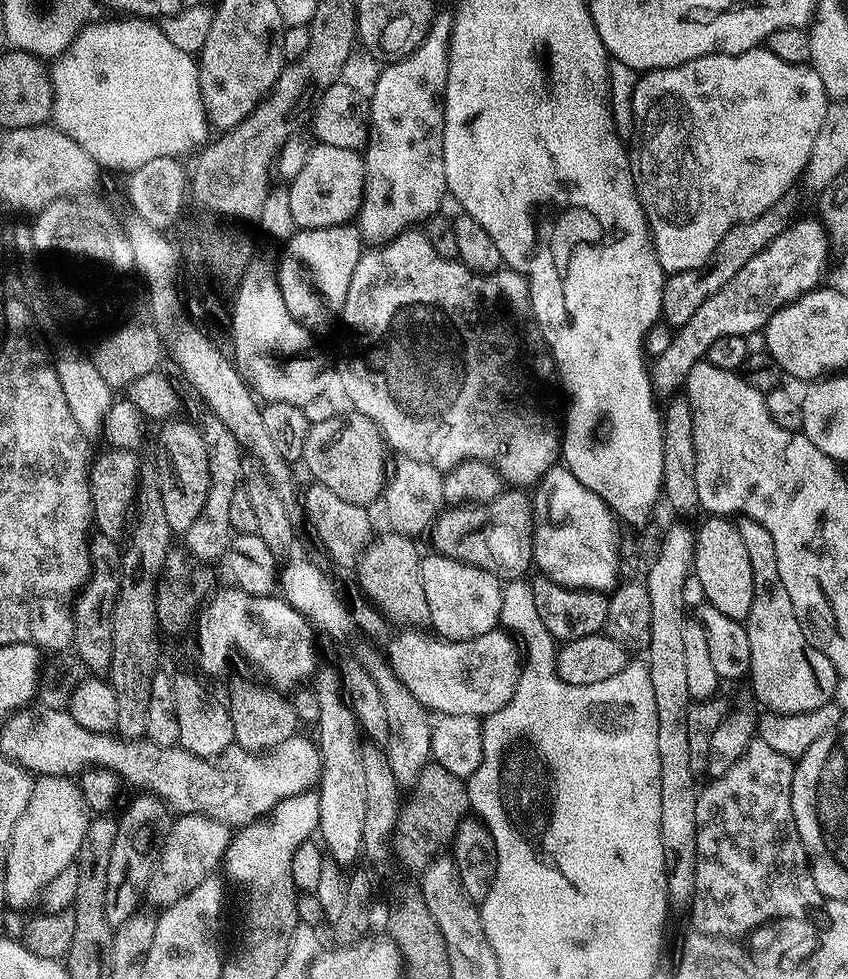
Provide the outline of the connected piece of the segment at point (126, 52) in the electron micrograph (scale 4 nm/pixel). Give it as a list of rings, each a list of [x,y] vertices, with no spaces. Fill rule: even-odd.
[[[112,18],[105,24],[89,22],[81,28],[75,37],[68,43],[68,47],[50,64],[50,77],[52,83],[52,120],[55,127],[73,139],[90,156],[97,161],[101,169],[111,170],[113,167],[127,168],[133,172],[138,166],[146,166],[154,158],[167,156],[183,157],[183,152],[191,153],[199,149],[209,139],[210,126],[206,121],[204,106],[200,103],[200,69],[197,61],[189,53],[178,50],[166,38],[163,27],[148,18]]]

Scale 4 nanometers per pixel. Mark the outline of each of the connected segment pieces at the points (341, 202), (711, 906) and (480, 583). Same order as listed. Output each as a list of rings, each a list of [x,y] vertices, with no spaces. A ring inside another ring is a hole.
[[[313,143],[306,166],[287,185],[290,214],[297,229],[333,228],[357,219],[364,201],[364,158],[357,149]]]
[[[754,738],[746,746],[746,750],[721,776],[709,779],[708,785],[699,789],[696,797],[696,869],[694,870],[694,890],[692,900],[696,904],[696,924],[706,932],[723,933],[730,938],[747,937],[755,928],[764,924],[771,924],[778,920],[800,918],[804,911],[815,910],[825,900],[824,895],[814,886],[812,870],[808,867],[808,855],[804,852],[802,838],[798,834],[798,826],[794,822],[792,813],[792,769],[793,757],[778,754],[771,746],[766,746],[759,738]]]
[[[425,555],[420,562],[422,591],[426,593],[427,623],[437,637],[445,640],[469,640],[493,631],[500,624],[502,581],[486,570],[449,556]]]

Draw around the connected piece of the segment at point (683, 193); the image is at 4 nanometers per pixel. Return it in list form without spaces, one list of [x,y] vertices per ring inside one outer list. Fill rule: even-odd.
[[[767,47],[751,48],[749,52],[727,56],[726,54],[714,54],[694,58],[685,64],[679,64],[673,68],[655,68],[653,72],[645,72],[636,81],[632,109],[634,110],[634,122],[630,140],[630,159],[632,161],[632,173],[634,174],[634,186],[636,197],[640,200],[642,210],[646,214],[648,228],[652,232],[654,250],[658,254],[658,262],[665,274],[681,272],[682,270],[694,270],[702,266],[714,254],[714,246],[722,242],[722,238],[734,226],[742,222],[750,222],[750,218],[758,218],[774,202],[778,202],[793,190],[792,183],[799,181],[804,174],[804,168],[808,165],[810,150],[814,150],[814,138],[818,138],[818,130],[822,130],[822,122],[826,118],[830,107],[830,97],[822,86],[822,80],[808,64],[791,64],[782,62]]]

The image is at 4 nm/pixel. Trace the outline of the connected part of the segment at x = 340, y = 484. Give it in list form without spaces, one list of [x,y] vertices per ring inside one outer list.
[[[348,410],[345,416],[328,414],[322,422],[309,424],[302,464],[317,480],[315,483],[331,495],[351,504],[368,506],[371,500],[381,499],[390,468],[387,455],[380,427],[360,412]]]

